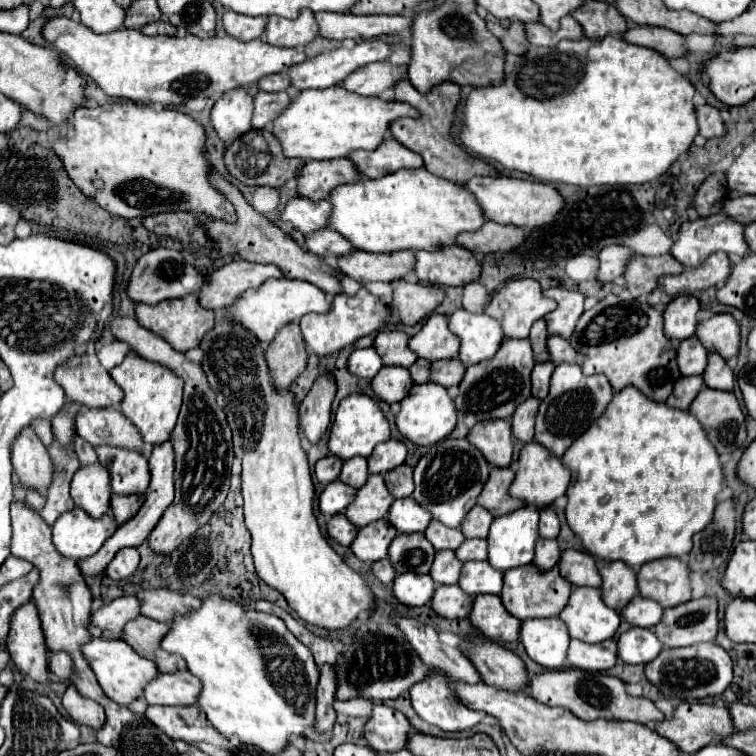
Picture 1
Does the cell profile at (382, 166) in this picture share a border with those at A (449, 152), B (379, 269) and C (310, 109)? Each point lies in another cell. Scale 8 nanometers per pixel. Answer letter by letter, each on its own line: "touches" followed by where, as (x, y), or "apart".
A: touches (408, 147)
B: apart
C: touches (369, 150)

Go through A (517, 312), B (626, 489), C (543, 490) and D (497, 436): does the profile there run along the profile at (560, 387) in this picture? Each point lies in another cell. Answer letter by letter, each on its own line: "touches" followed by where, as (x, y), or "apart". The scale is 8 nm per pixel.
A: apart
B: touches (588, 427)
C: touches (547, 449)
D: apart

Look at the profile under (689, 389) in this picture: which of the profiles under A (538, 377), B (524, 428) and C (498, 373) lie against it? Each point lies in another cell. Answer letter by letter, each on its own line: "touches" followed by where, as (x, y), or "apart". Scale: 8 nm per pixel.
A: apart
B: apart
C: apart

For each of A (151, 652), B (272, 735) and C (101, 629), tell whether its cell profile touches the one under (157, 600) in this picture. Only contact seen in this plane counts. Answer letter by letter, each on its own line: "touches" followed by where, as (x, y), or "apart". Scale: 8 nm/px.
A: touches (156, 619)
B: touches (188, 613)
C: touches (141, 603)

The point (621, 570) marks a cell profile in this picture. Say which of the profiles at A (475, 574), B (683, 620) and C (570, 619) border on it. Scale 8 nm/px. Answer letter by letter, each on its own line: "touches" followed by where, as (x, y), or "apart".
A: apart
B: apart
C: touches (606, 603)

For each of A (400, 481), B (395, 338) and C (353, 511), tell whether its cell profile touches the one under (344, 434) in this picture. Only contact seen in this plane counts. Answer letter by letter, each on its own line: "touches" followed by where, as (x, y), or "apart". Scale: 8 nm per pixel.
A: apart
B: apart
C: apart

